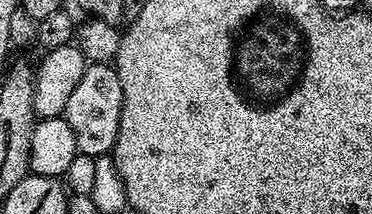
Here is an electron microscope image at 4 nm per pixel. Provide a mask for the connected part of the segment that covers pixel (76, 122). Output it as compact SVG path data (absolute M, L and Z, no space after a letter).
M108 63L85 64L82 79L78 79L78 87L70 94L62 116L70 123L70 131L74 131L79 152L95 158L111 154L116 148L122 119L122 83L115 68Z

